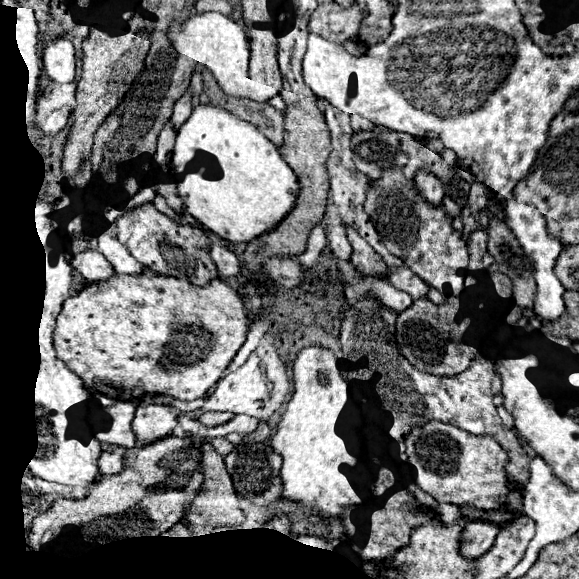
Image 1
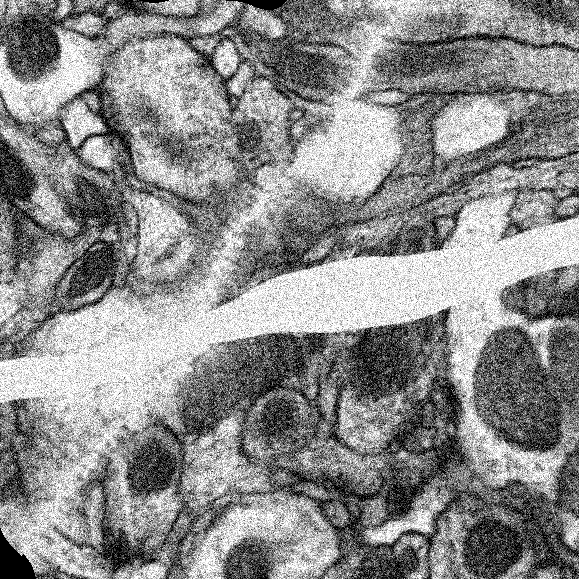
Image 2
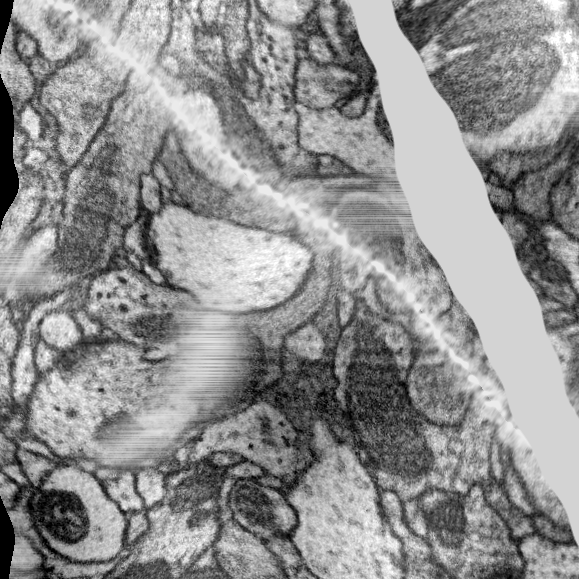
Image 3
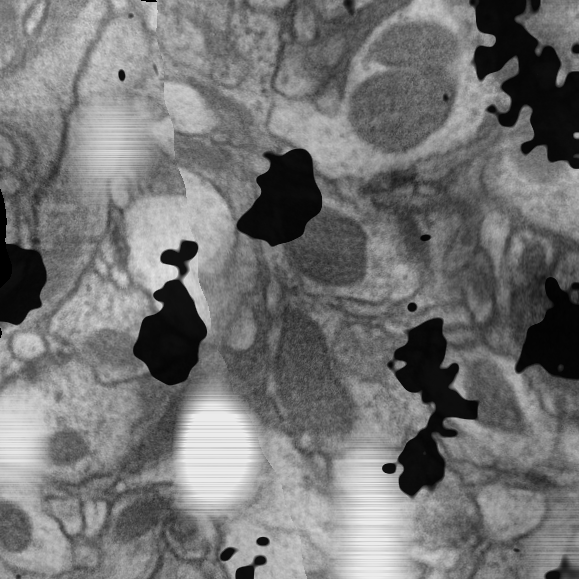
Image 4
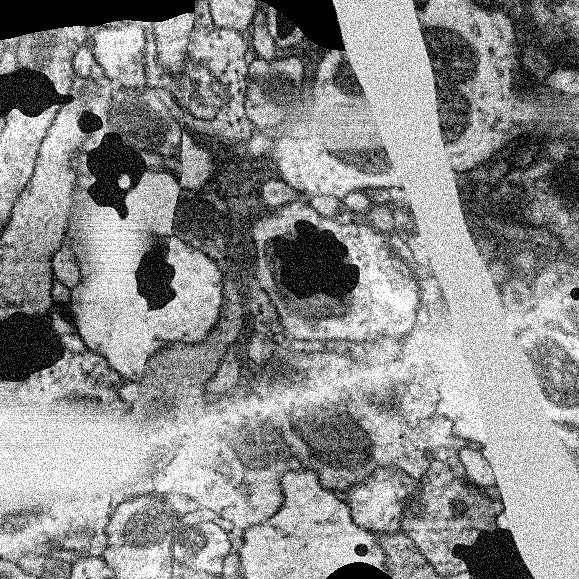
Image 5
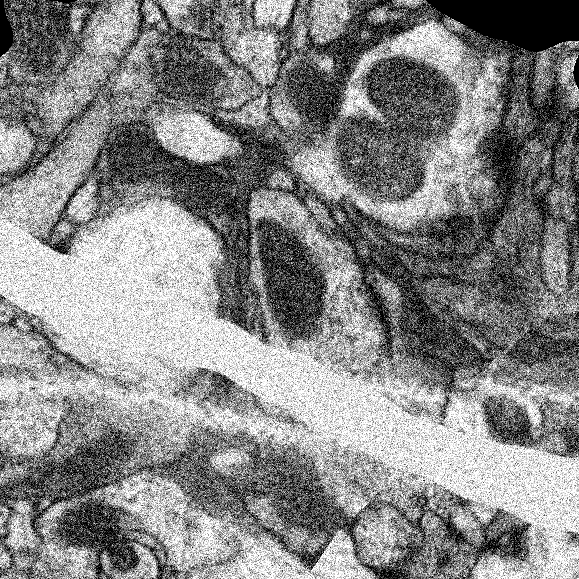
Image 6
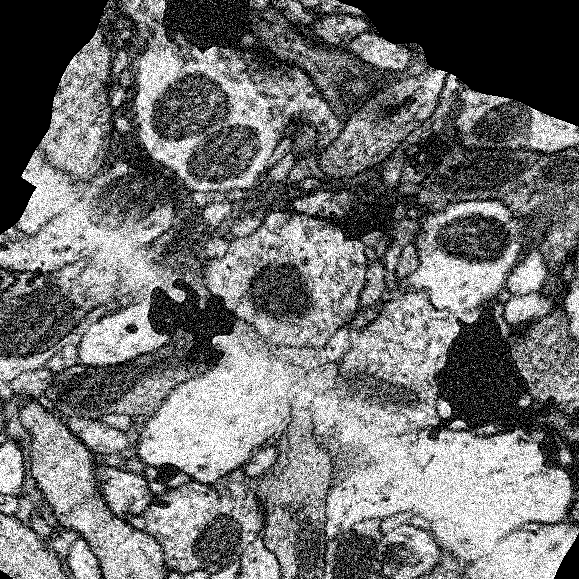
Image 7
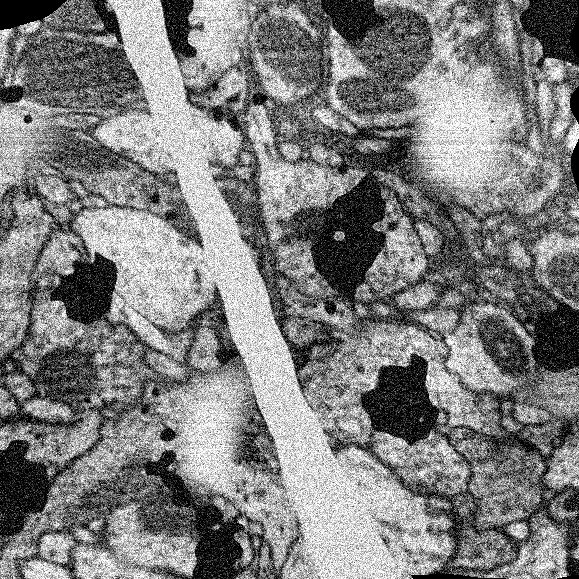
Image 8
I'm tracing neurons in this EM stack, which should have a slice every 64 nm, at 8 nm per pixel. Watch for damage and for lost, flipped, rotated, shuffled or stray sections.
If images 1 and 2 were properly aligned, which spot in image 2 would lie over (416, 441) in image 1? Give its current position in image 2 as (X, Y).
(156, 436)

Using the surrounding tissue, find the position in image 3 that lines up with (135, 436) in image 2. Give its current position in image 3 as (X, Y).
(416, 525)

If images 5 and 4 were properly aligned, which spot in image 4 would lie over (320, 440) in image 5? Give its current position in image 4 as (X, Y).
(303, 403)

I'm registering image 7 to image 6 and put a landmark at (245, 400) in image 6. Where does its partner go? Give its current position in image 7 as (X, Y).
(302, 358)

